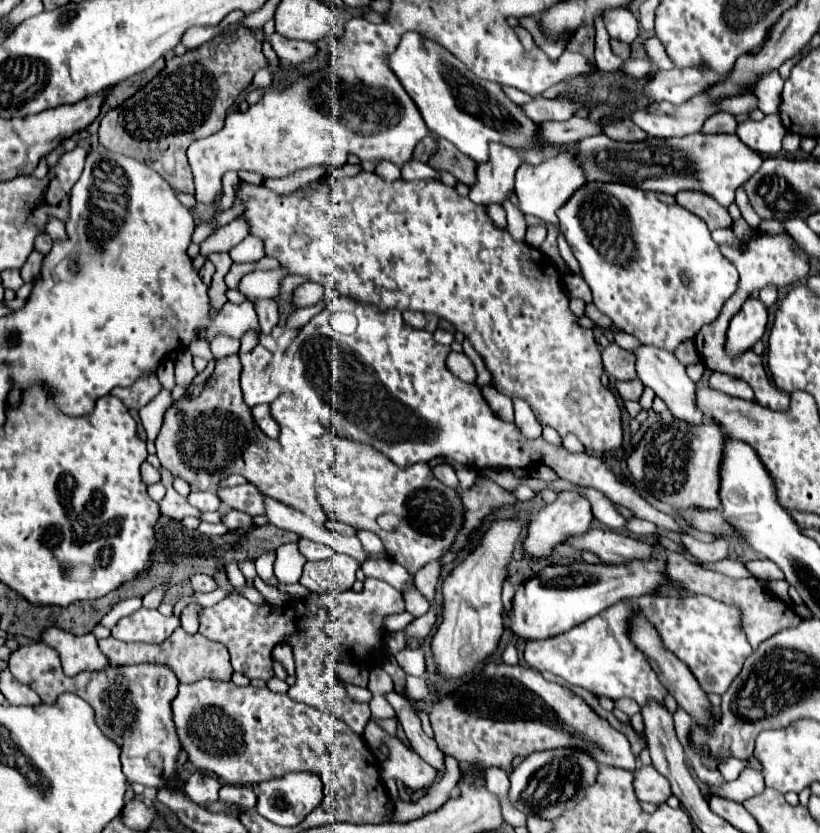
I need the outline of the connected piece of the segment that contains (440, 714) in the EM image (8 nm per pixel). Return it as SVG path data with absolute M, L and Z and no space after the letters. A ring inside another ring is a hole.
M488 662L480 674L462 680L452 692L442 696L430 710L430 724L436 734L438 748L456 758L458 762L476 764L482 770L486 768L502 768L504 772L512 772L512 760L516 756L530 756L532 752L552 750L552 748L580 748L582 752L588 752L598 764L624 768L634 772L636 770L636 756L630 750L630 742L626 736L618 730L614 730L604 718L600 718L580 696L576 696L572 690L548 682L542 678L540 672L528 668L528 666L508 666L508 664L494 664Z

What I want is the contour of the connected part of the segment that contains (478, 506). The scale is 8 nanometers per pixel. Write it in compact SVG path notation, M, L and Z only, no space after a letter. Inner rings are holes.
M478 476L474 488L466 490L460 494L462 502L464 502L464 508L466 508L466 522L464 522L464 530L460 532L456 544L452 546L450 552L456 552L456 550L462 550L464 548L464 540L466 540L466 534L478 526L486 516L490 516L492 512L504 508L504 506L514 506L516 504L516 496L506 492L504 488L500 488L496 482L490 482L490 480L482 480L482 476Z

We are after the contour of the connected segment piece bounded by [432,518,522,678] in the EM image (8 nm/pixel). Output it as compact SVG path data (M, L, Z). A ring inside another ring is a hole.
M498 520L494 522L478 546L458 564L446 578L442 586L444 594L444 620L432 638L434 660L438 672L444 678L458 678L472 668L476 668L482 660L486 660L498 646L498 640L504 632L504 608L500 602L502 582L506 574L506 566L512 560L514 542L520 536L522 520Z

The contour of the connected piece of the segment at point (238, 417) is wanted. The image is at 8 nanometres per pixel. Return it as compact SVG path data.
M238 354L216 360L212 382L200 396L184 396L164 412L156 446L160 464L170 470L174 478L186 480L192 490L212 490L220 480L236 472L256 484L262 494L272 496L278 502L310 516L322 514L322 506L314 492L314 478L310 478L306 486L302 470L284 456L280 442L264 436L254 424L252 412L242 400Z

